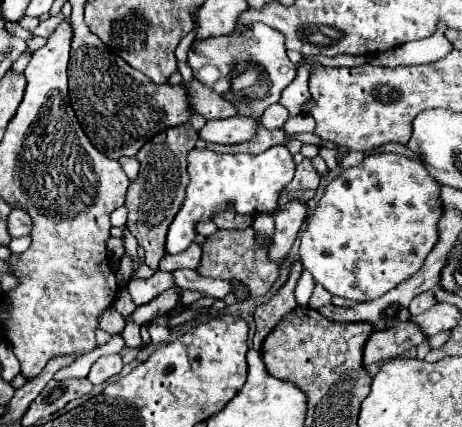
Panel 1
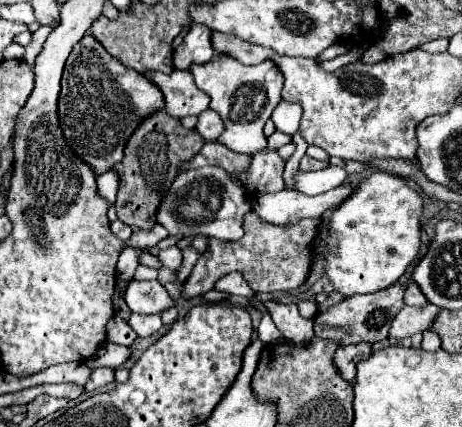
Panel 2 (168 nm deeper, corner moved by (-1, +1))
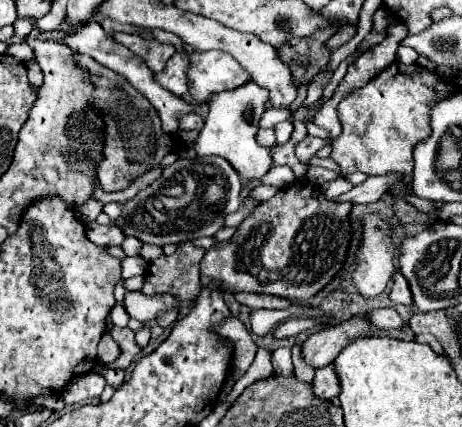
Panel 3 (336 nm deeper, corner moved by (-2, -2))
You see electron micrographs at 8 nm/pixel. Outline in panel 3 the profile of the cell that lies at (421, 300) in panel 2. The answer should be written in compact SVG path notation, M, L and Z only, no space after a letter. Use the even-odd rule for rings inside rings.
M395 272L393 276L393 288L391 288L391 302L395 304L407 304L407 306L413 306L413 294L409 290L409 284L407 280L403 278L401 272Z

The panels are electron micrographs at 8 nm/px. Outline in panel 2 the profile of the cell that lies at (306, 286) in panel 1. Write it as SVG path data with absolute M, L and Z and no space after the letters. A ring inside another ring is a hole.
M266 301L264 305L270 311L278 331L286 337L286 341L294 343L296 347L304 347L312 341L312 321L300 317L296 305L278 305L272 301Z

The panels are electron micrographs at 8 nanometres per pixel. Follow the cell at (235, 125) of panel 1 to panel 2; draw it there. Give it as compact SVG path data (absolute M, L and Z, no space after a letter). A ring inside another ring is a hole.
M206 109L206 113L200 113L200 115L198 115L196 131L204 137L204 141L214 141L214 139L224 131L220 115L214 113L212 109Z

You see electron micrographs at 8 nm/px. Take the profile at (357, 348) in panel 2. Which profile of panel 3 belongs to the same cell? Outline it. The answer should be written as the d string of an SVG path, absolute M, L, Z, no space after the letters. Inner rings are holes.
M335 364L317 368L313 378L313 392L323 400L335 400L339 396L341 386L339 386L339 376L335 372Z

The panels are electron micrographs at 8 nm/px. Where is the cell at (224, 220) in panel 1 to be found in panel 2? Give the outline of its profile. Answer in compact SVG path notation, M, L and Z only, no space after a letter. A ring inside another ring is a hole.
M200 167L178 175L164 195L156 213L156 223L168 229L170 235L182 237L214 237L220 241L236 241L244 235L242 217L250 211L250 197L238 181L220 167ZM172 211L172 215L168 215Z

